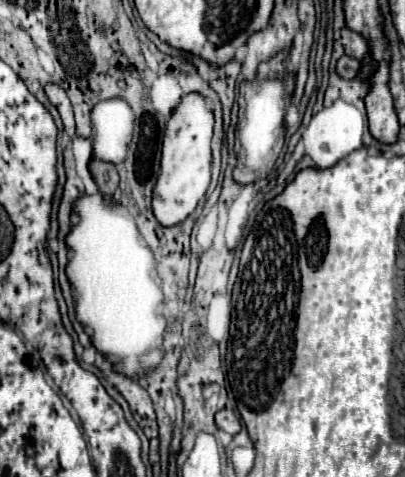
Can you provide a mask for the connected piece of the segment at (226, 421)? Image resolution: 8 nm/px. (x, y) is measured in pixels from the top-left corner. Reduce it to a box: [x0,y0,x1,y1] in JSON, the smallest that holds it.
[215,410,241,436]

